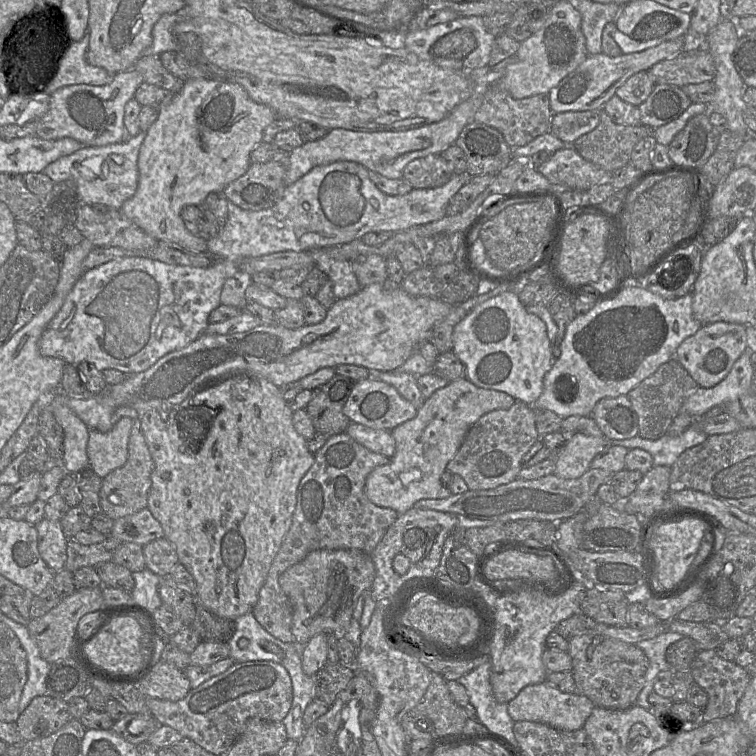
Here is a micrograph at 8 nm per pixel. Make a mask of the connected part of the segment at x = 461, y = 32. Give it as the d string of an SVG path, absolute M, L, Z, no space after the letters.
M462 28L438 39L431 52L437 57L463 60L477 46L474 34L467 28Z

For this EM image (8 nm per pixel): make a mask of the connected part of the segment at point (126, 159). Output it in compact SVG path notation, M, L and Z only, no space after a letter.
M146 132L127 138L123 142L105 146L85 146L73 154L60 157L43 170L55 183L71 181L83 204L104 204L119 210L137 190L139 181L138 156Z

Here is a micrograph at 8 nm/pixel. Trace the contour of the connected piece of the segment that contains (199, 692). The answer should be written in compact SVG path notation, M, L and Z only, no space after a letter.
M255 660L234 663L223 673L191 689L181 700L146 697L146 704L160 725L174 728L210 753L225 755L250 719L282 722L292 700L292 682L284 666L269 660Z

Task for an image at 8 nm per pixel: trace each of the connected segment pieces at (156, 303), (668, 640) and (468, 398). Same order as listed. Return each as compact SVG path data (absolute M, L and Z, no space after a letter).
M338 161L328 165L317 166L313 168L306 175L301 177L292 185L286 187L283 196L278 202L268 209L263 210L245 210L229 201L228 216L222 227L220 233L207 241L207 252L214 257L212 265L206 268L191 267L183 265L167 264L158 260L149 259L141 256L130 256L113 259L109 262L101 264L97 267L84 271L82 276L75 283L74 287L67 295L63 306L54 318L49 322L45 328L40 341L39 350L44 356L56 357L65 361L66 364L78 365L82 362L92 363L101 372L105 369L116 369L123 372L125 375L132 375L143 372L150 368L164 355L180 350L190 343L194 342L201 334L206 331L209 325L209 314L216 309L220 304L220 295L225 281L228 278L235 277L243 281L249 281L250 278L243 278L240 273L237 260L243 257L259 257L269 255L276 252L295 251L295 252L311 252L331 246L343 245L355 240L361 239L365 234L371 232L402 232L411 227L418 225L425 225L431 222L438 221L446 216L446 210L452 197L465 185L471 178L466 174L454 174L448 183L441 187L432 189L412 189L408 194L403 196L391 196L380 191L375 184L370 180L368 175L369 170L361 164L350 161Z
M666 631L652 639L639 641L636 644L649 660L646 683L637 698L637 705L650 710L648 697L654 691L653 681L655 677L660 671L672 669L672 666L666 660L666 650L671 644L681 640L683 637L682 634Z
M466 377L449 382L443 388L436 390L418 409L417 415L395 427L391 433L395 440L395 453L386 465L373 469L366 478L364 492L367 498L377 506L391 508L403 514L422 499L445 499L452 495L441 482L441 475L447 464L453 459L463 443L469 429L483 415L494 410L509 409L516 400L510 395L475 386Z

